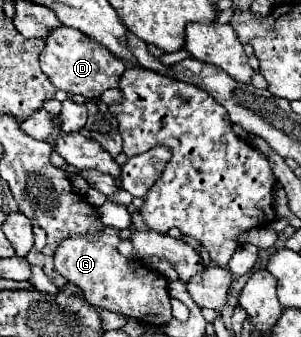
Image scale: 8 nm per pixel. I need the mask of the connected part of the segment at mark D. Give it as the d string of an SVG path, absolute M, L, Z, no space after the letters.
M56 27L44 37L44 43L40 67L56 85L56 89L62 89L70 95L82 95L86 99L100 99L106 89L120 85L120 75L124 75L126 65L86 35L80 35L80 31L72 27Z

